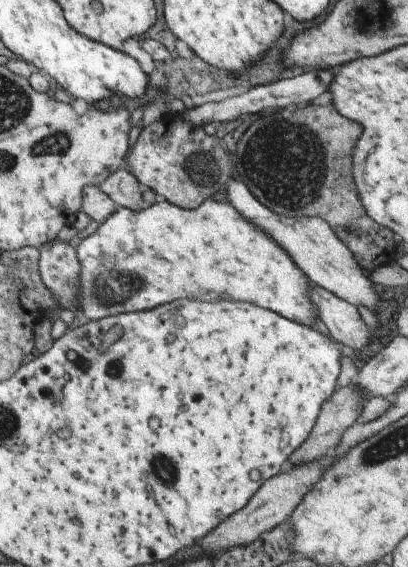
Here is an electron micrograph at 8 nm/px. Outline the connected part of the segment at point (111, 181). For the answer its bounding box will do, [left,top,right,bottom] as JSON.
[99,168,145,211]

